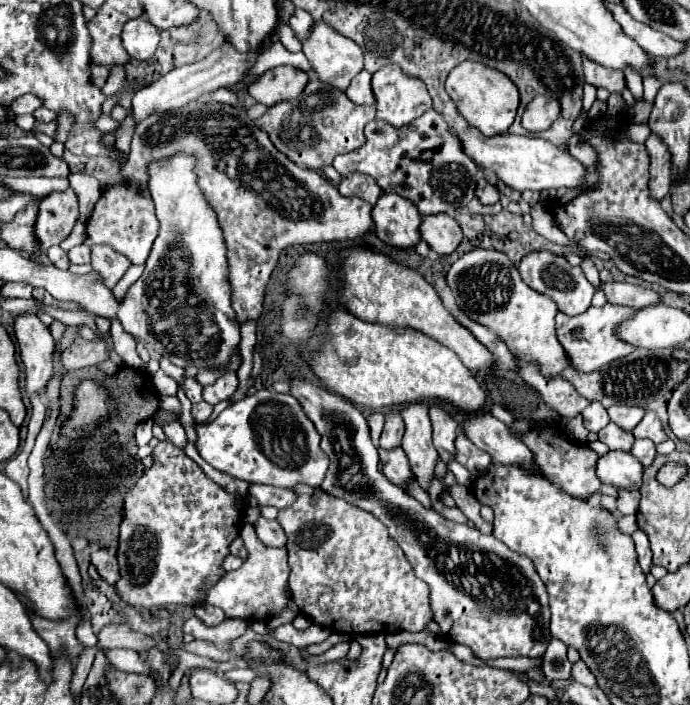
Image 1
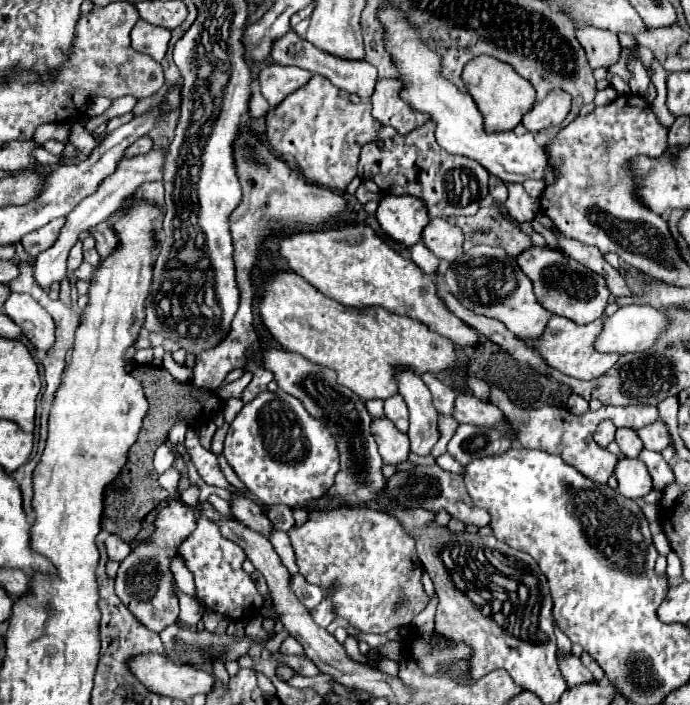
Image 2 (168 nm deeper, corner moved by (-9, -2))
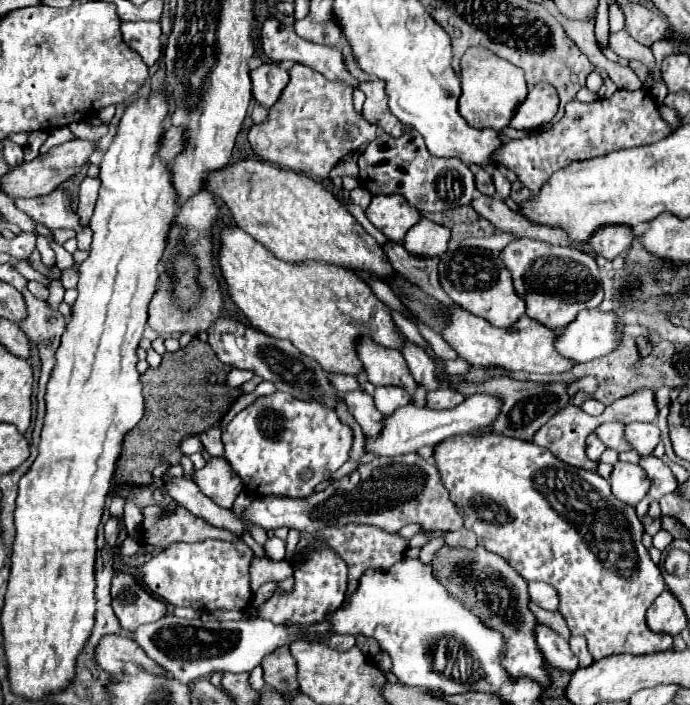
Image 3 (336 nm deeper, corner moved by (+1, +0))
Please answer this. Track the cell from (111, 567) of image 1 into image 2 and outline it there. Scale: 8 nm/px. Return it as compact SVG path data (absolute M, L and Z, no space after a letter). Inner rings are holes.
M110 535L106 539L106 549L108 549L108 557L114 561L122 561L130 553L130 545L126 541L122 541L118 535Z

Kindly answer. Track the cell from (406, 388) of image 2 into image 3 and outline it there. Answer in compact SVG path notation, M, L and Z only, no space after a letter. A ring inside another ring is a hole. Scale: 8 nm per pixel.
M362 341L358 353L364 361L366 377L372 385L402 387L404 391L408 391L410 403L414 403L414 393L418 385L410 375L402 353L396 353L392 349L380 349L378 345L372 345L372 341Z

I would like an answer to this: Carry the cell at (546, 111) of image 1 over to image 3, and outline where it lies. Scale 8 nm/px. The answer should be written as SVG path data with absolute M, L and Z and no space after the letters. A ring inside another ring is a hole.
M540 83L534 85L526 97L526 101L516 109L510 127L534 131L542 125L550 123L558 111L558 93L552 85Z

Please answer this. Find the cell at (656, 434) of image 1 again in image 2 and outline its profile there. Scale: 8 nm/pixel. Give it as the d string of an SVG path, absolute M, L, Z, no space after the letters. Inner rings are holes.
M660 419L656 423L652 423L652 425L642 427L638 431L638 435L640 435L644 447L650 449L650 451L664 451L670 445L670 441L668 441L668 427Z

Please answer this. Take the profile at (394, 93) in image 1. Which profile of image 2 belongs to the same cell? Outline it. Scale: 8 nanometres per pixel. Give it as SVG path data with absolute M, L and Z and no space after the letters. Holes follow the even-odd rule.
M378 79L372 95L372 115L380 125L390 125L406 135L416 129L416 113L400 99L400 89L398 79Z

